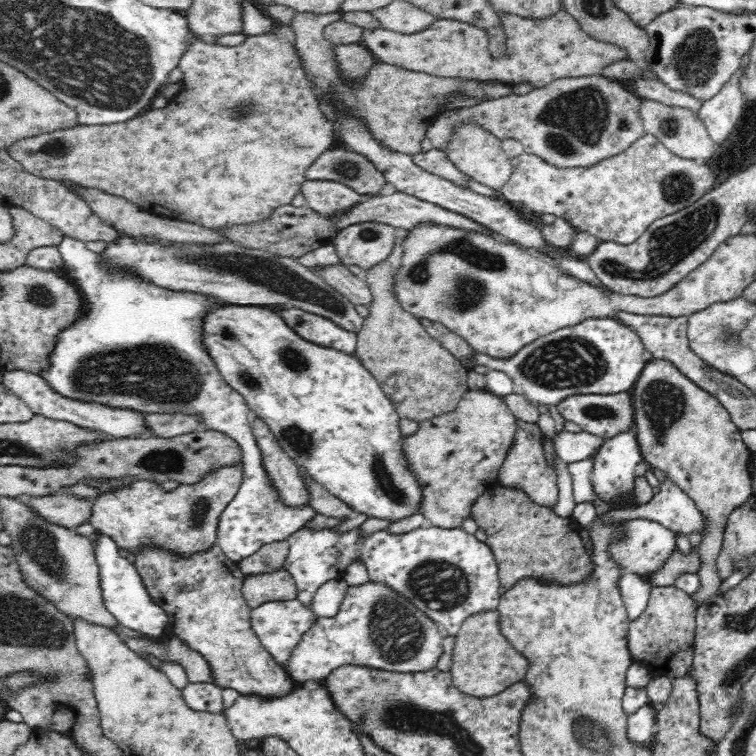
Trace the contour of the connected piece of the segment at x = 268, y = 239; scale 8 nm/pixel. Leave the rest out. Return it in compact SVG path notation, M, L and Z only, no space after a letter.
M290 204L278 206L268 218L252 224L236 224L236 226L226 226L226 228L210 228L220 234L226 242L234 242L252 250L266 250L274 256L284 256L284 258L302 258L310 250L316 250L320 246L330 246L334 244L338 230L334 230L334 224L320 216L318 212L310 208L294 208Z

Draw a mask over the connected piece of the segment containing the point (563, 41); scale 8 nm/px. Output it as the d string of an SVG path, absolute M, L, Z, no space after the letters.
M560 10L556 16L546 20L518 18L514 14L500 14L500 18L508 36L508 52L500 58L490 54L488 36L482 28L458 20L436 20L428 30L418 34L398 34L388 28L364 28L360 44L372 50L378 62L410 72L482 82L496 80L506 86L530 82L534 88L544 88L558 78L600 76L602 68L610 66L610 62L626 58L626 52L618 46L592 40L584 34L582 26L566 10Z

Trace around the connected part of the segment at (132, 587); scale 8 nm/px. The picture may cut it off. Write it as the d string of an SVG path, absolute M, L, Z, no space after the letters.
M98 534L96 560L100 566L100 584L102 584L100 588L102 588L102 600L104 600L106 610L110 614L114 614L114 618L118 622L122 622L124 626L128 626L132 630L138 630L140 634L148 634L148 636L156 636L156 638L162 636L166 624L170 624L170 618L168 618L166 610L162 610L162 606L158 606L154 602L154 598L150 598L146 582L142 582L142 576L140 576L136 564L122 558L120 546L104 534Z

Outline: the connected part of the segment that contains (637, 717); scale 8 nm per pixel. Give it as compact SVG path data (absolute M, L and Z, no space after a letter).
M652 704L642 706L642 710L638 710L636 714L632 714L628 718L626 738L628 738L628 742L632 742L632 746L636 746L636 748L650 746L656 732L658 732L658 724L656 724L656 712L654 712Z

